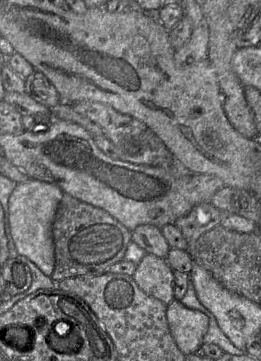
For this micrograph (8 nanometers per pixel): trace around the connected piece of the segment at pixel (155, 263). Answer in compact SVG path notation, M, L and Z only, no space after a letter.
M147 253L137 265L132 279L143 292L166 305L175 299L173 269L165 259Z

